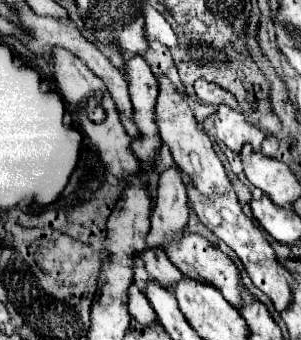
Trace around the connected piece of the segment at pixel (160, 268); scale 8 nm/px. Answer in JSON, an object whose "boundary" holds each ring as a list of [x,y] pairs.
{"boundary":[[[146,250],[138,258],[146,262],[146,270],[150,278],[156,280],[158,284],[164,284],[164,288],[170,288],[172,284],[176,284],[176,280],[184,278],[184,274],[160,250]]]}

